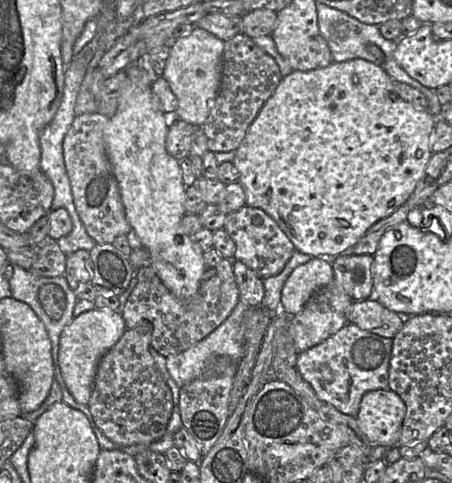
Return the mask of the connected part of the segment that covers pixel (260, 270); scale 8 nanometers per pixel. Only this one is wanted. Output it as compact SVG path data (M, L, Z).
M243 206L227 215L223 228L235 243L232 260L242 262L261 279L279 274L295 250L292 242L276 221L261 208Z

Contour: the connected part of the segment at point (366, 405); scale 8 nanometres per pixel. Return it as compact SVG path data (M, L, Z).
M394 391L367 392L356 416L360 430L374 446L395 447L400 437L406 405Z

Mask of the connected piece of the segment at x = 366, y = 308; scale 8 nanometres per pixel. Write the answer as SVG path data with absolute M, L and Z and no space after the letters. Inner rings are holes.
M378 300L354 301L347 309L347 319L349 323L363 330L391 339L403 328L407 320Z

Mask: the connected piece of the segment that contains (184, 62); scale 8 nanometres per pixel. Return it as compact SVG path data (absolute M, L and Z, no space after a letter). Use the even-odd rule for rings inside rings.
M194 27L190 35L171 41L169 45L170 54L162 75L177 97L177 109L172 116L202 127L220 88L224 41L202 28Z

